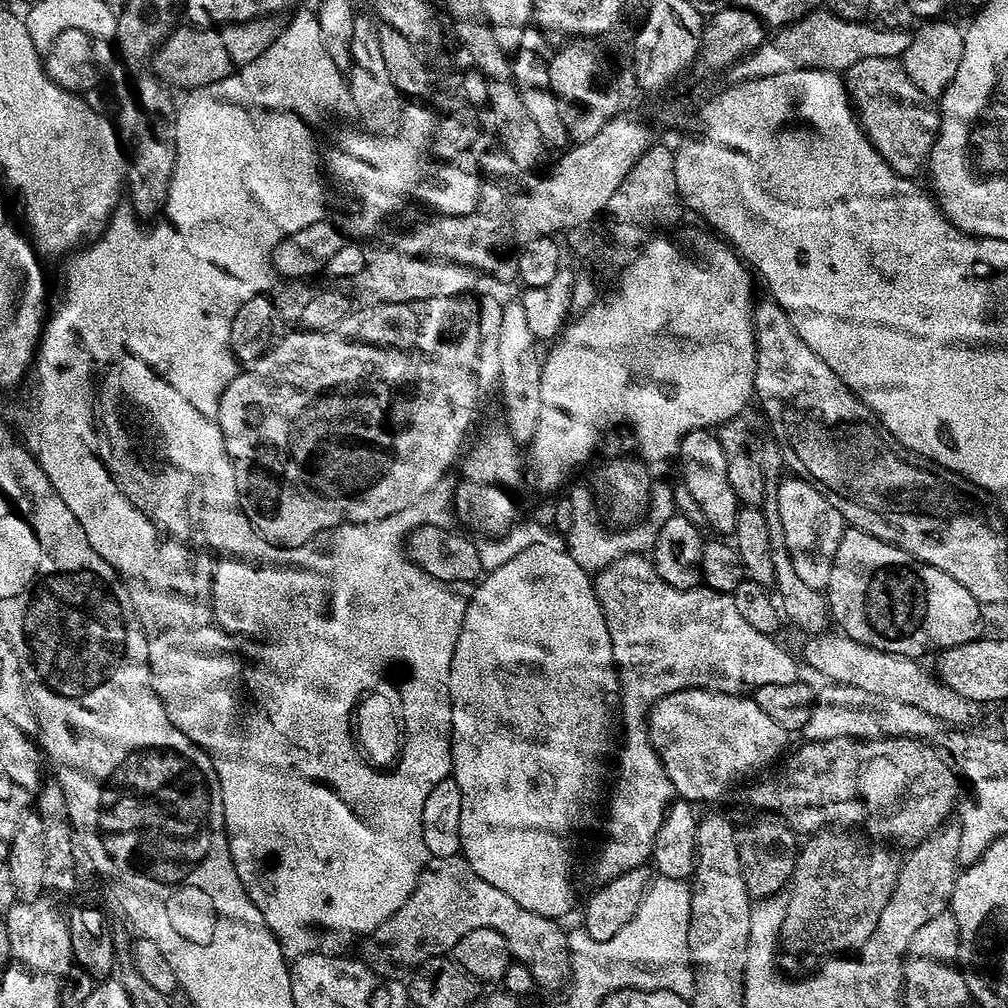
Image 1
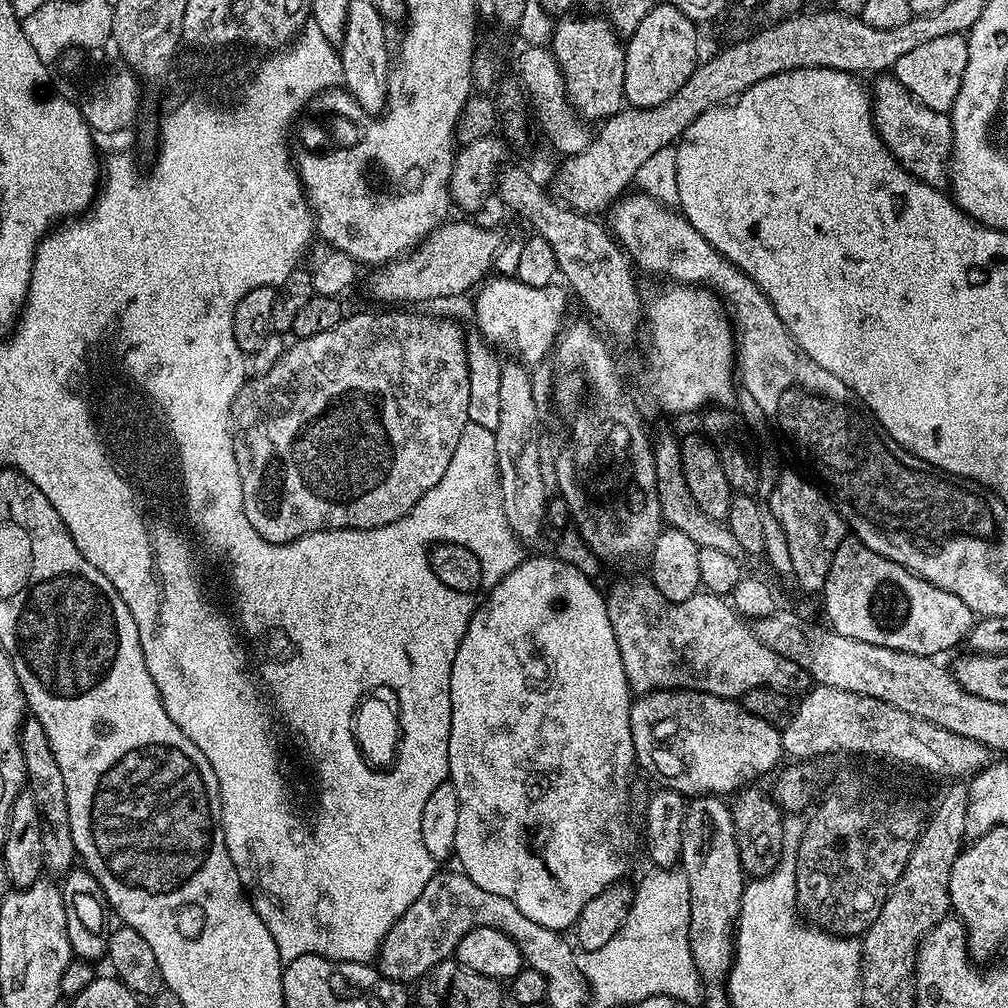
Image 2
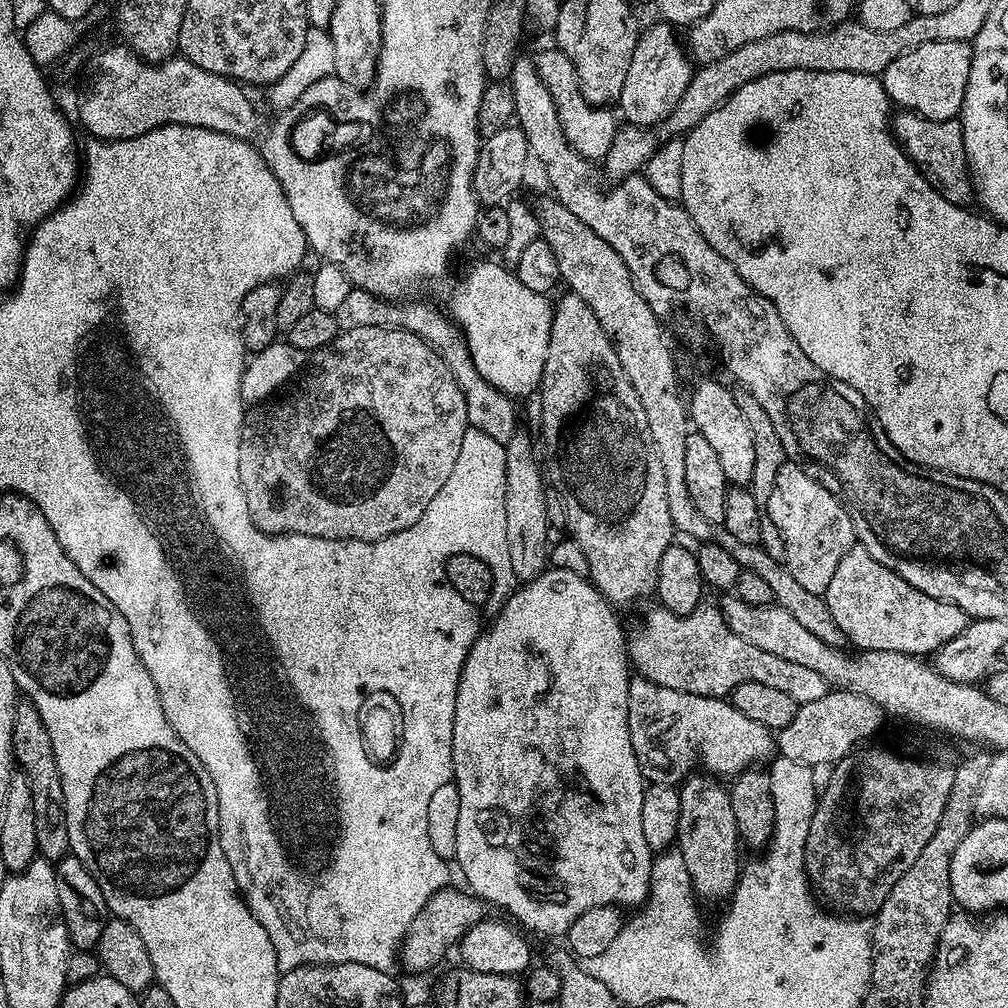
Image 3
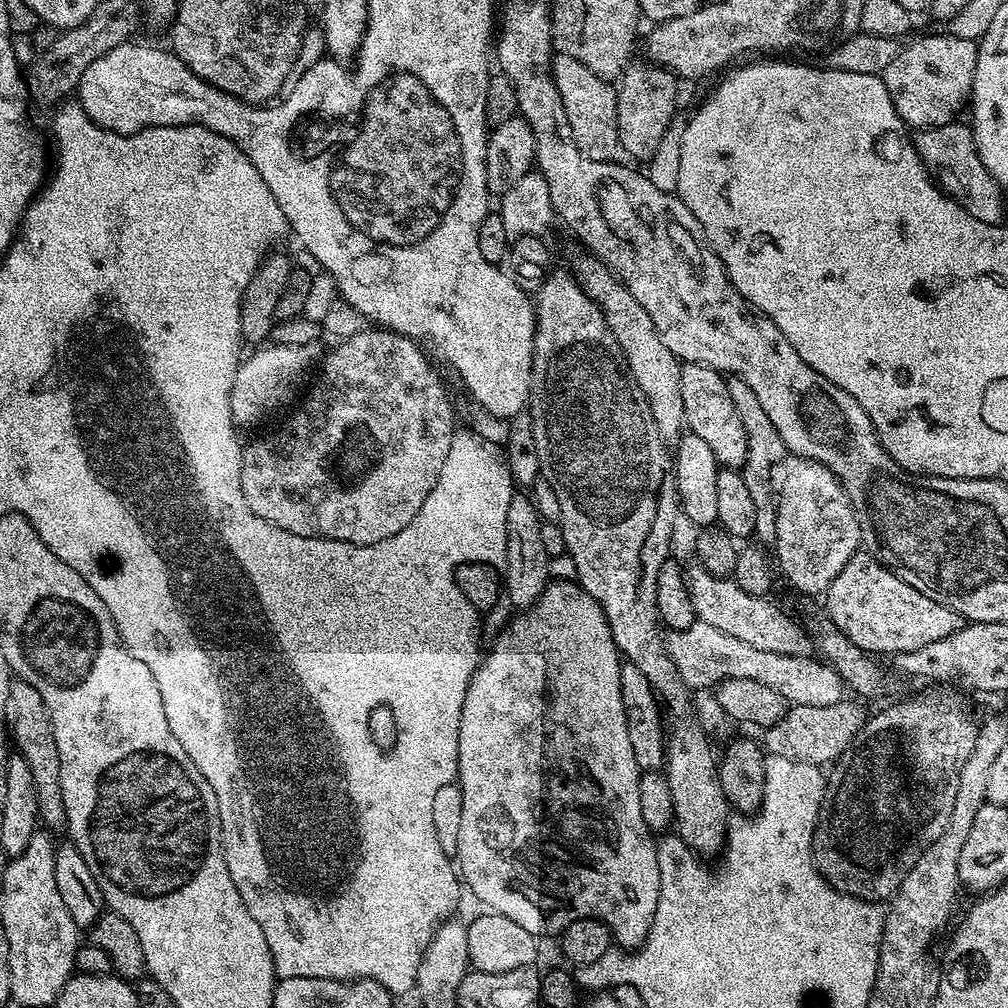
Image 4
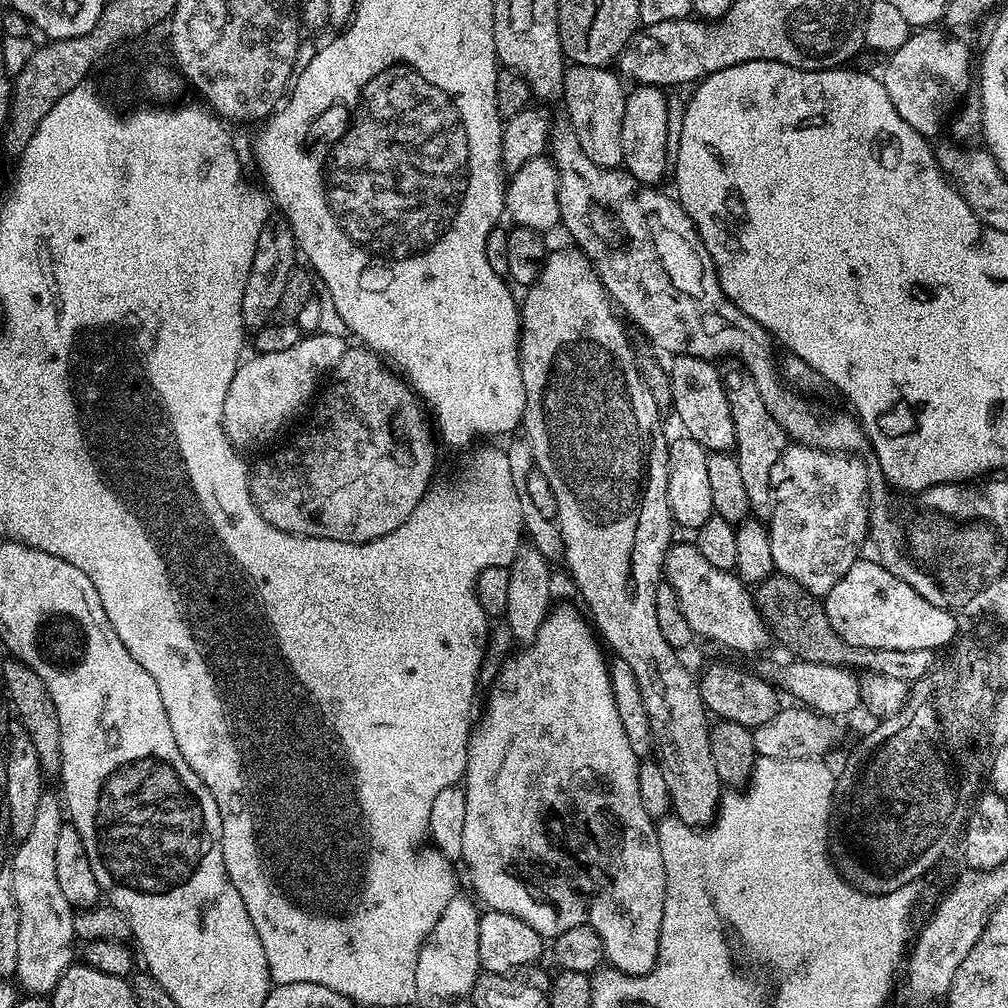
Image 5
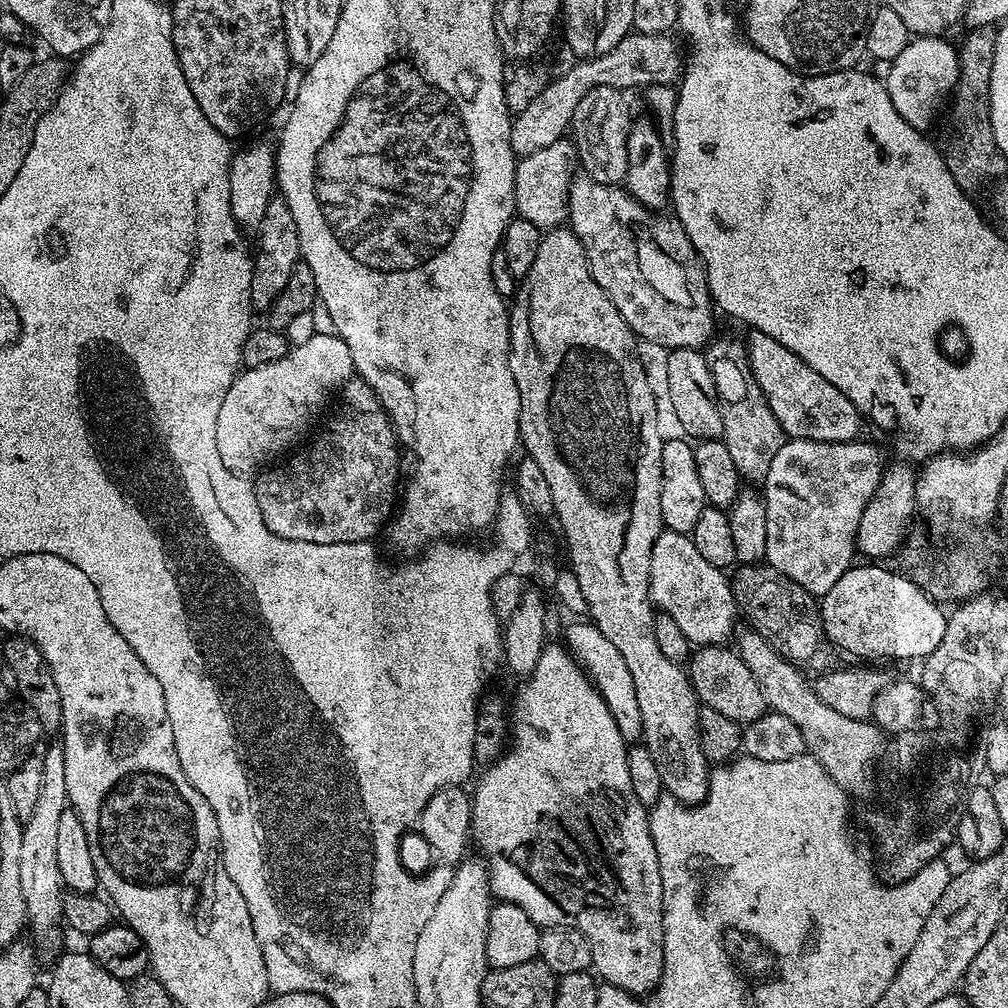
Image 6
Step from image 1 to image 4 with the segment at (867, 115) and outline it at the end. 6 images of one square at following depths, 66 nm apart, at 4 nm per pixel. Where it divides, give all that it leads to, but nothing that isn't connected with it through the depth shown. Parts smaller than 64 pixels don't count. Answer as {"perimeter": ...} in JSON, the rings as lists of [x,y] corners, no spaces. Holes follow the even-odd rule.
{"perimeter":[[[960,123],[919,129],[914,136],[916,153],[920,155],[920,161],[927,168],[928,175],[953,200],[958,201],[970,214],[974,214],[978,222],[1001,223],[1005,219],[1003,216],[1006,193],[998,186],[998,182],[994,182],[990,170],[986,170],[976,149],[971,127],[967,123]]]}

